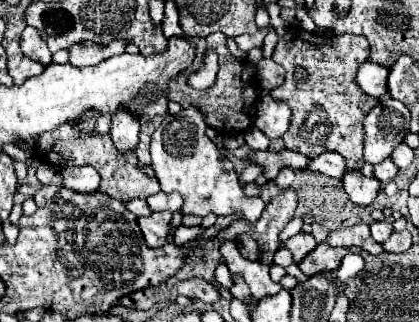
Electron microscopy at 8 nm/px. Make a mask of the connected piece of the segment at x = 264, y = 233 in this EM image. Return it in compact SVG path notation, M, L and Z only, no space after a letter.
M292 189L276 195L264 209L262 217L256 223L236 221L232 227L220 231L218 239L236 239L242 233L248 233L258 243L258 261L272 267L274 253L280 249L280 233L292 221L296 211L296 193Z

